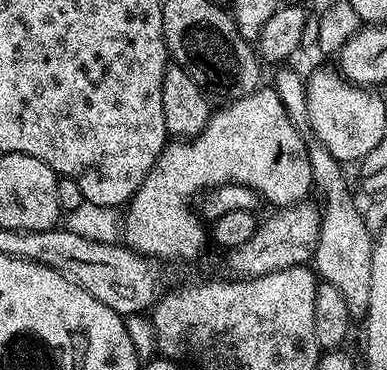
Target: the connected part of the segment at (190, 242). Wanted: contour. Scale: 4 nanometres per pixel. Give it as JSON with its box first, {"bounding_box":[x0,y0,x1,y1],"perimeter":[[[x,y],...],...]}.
{"bounding_box":[122,87,313,263],"perimeter":[[[259,87],[252,93],[246,94],[242,98],[229,100],[227,103],[221,104],[221,109],[217,108],[212,116],[208,118],[208,125],[200,132],[197,137],[191,139],[172,139],[165,144],[164,149],[160,152],[160,157],[154,163],[154,167],[146,175],[146,179],[142,183],[142,187],[138,187],[138,191],[132,196],[132,200],[126,206],[126,212],[122,217],[122,241],[128,248],[133,249],[135,253],[140,253],[144,257],[154,257],[158,261],[171,263],[171,261],[192,261],[204,249],[204,237],[206,241],[206,225],[202,220],[199,212],[194,208],[194,202],[199,198],[205,189],[213,189],[219,185],[226,183],[238,183],[256,190],[265,202],[268,201],[272,207],[283,207],[285,205],[294,205],[297,201],[309,200],[310,194],[313,192],[312,172],[310,171],[310,155],[308,154],[308,141],[305,134],[299,133],[294,127],[294,123],[290,119],[290,115],[286,115],[286,107],[282,107],[282,99],[278,99],[275,88]]]}

